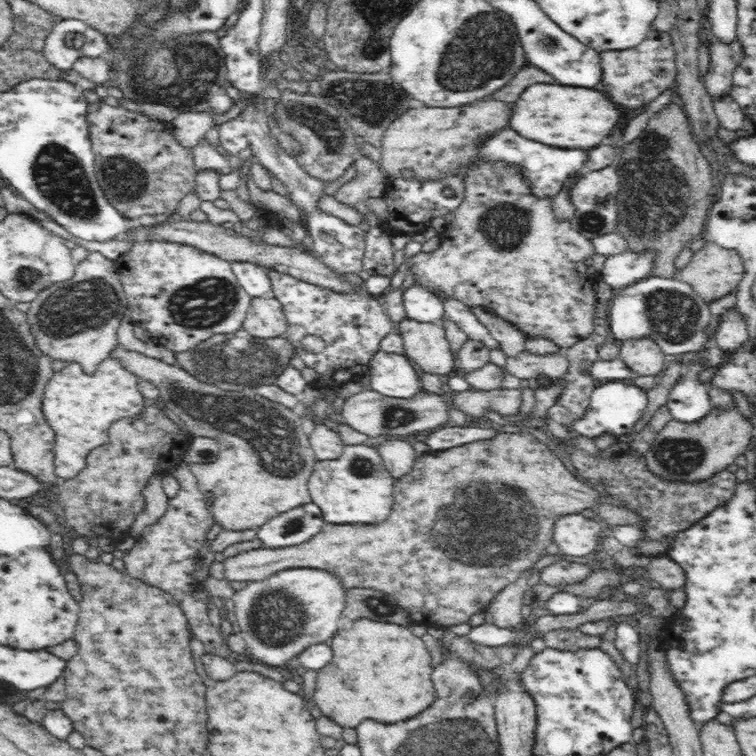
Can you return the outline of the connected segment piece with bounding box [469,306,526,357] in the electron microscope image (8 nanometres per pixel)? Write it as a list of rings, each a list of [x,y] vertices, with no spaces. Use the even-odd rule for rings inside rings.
[[[470,306],[470,310],[487,328],[489,333],[498,341],[503,357],[518,356],[526,350],[524,334],[517,330],[512,323],[500,318],[491,308],[486,306]]]

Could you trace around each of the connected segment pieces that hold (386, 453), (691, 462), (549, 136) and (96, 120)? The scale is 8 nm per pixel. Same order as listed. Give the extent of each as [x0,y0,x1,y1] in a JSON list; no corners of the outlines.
[[376,440,417,480],[645,407,754,485],[509,84,620,150],[88,102,199,220]]

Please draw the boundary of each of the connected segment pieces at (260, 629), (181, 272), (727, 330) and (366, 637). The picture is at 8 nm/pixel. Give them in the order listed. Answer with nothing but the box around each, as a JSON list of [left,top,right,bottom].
[[232,567,346,666],[115,241,253,352],[713,309,748,349],[312,618,436,728]]

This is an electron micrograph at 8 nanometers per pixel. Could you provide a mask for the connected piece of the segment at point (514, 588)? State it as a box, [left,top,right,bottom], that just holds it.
[487,568,534,629]

